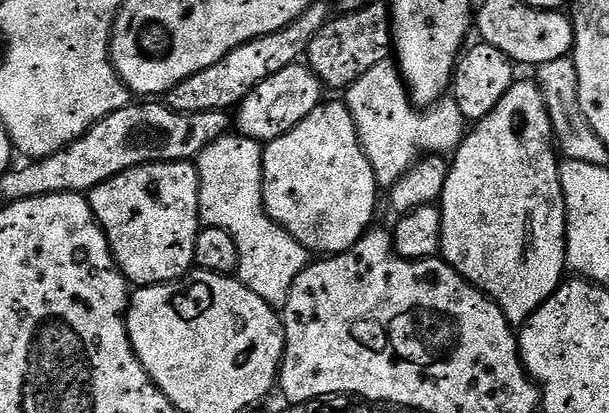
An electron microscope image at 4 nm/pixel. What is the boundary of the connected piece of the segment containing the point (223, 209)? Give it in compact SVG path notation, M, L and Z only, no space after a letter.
M226 135L195 158L199 177L199 215L202 226L222 229L235 239L239 251L236 278L273 309L284 310L295 279L311 264L310 250L272 221L263 199L263 145L240 135Z

